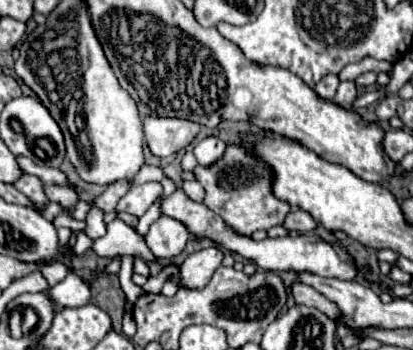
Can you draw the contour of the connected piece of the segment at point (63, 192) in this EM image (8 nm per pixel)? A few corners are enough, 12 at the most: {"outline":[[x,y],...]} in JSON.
{"outline":[[17,157],[21,171],[37,175],[51,201],[73,209],[77,193],[59,169]]}

